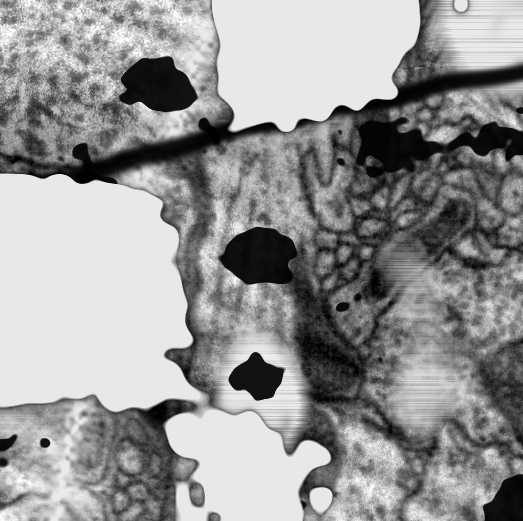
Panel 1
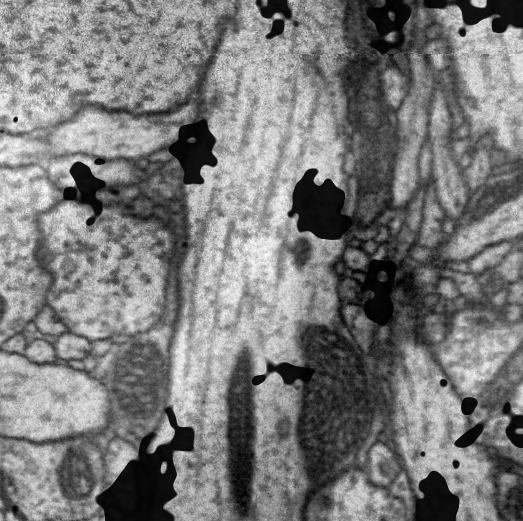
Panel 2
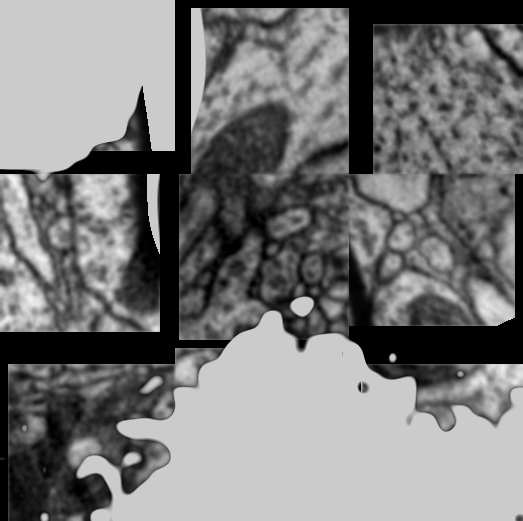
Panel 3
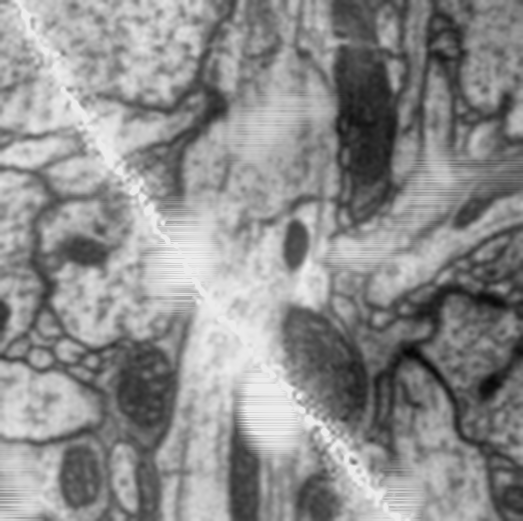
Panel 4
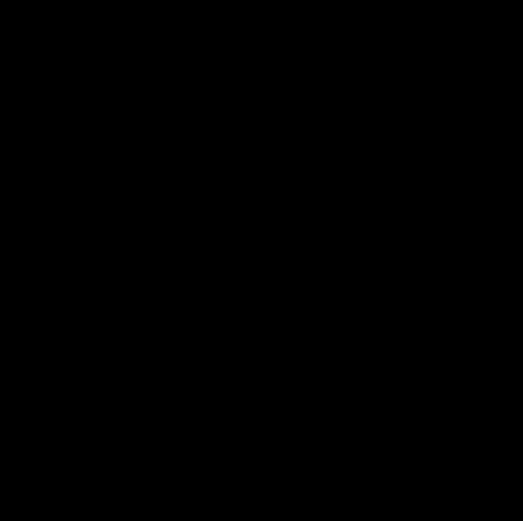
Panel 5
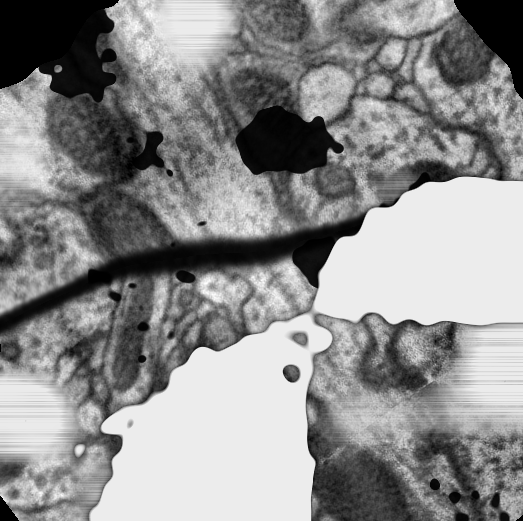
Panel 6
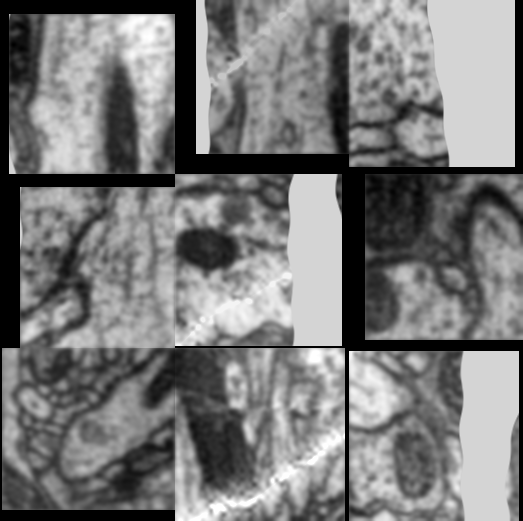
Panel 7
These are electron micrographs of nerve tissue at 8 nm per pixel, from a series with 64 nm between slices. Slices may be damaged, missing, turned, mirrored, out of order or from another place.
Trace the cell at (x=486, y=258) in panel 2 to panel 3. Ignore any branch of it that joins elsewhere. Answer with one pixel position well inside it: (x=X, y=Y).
(x=294, y=220)

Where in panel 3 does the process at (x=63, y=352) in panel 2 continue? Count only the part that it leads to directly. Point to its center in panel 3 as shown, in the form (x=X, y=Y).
(x=402, y=236)

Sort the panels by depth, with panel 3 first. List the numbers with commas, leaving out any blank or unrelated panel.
3, 1, 6, 7, 4, 2

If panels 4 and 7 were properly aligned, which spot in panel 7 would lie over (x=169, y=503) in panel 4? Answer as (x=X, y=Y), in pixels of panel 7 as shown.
(x=48, y=158)

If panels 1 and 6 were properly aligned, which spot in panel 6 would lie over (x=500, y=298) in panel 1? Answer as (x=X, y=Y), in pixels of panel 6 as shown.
(x=42, y=334)

